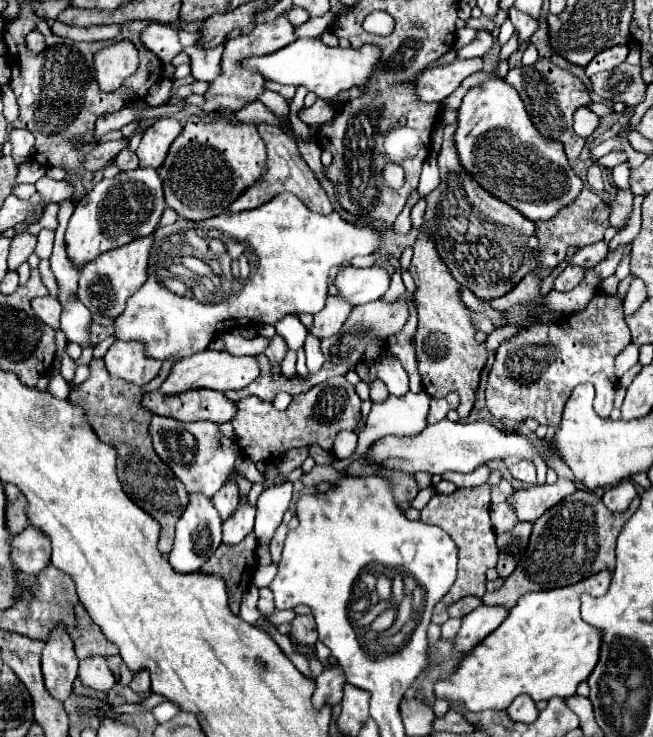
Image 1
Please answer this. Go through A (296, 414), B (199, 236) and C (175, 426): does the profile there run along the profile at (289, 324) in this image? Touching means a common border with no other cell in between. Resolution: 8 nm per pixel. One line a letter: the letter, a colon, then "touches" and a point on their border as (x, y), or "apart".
A: apart
B: touches (284, 316)
C: apart

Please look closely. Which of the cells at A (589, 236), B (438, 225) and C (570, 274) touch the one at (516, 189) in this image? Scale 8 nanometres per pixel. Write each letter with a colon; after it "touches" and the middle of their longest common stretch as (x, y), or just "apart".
A: touches (561, 207)
B: touches (481, 185)
C: apart

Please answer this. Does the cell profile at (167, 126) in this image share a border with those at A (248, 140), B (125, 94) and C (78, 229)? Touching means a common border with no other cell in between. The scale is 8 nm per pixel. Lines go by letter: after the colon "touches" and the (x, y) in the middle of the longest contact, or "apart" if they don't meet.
A: touches (170, 146)
B: apart
C: touches (148, 167)

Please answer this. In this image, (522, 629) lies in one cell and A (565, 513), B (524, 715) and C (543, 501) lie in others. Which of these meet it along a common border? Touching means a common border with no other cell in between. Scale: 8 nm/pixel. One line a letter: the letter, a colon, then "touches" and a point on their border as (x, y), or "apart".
A: touches (559, 587)
B: touches (519, 695)
C: apart

